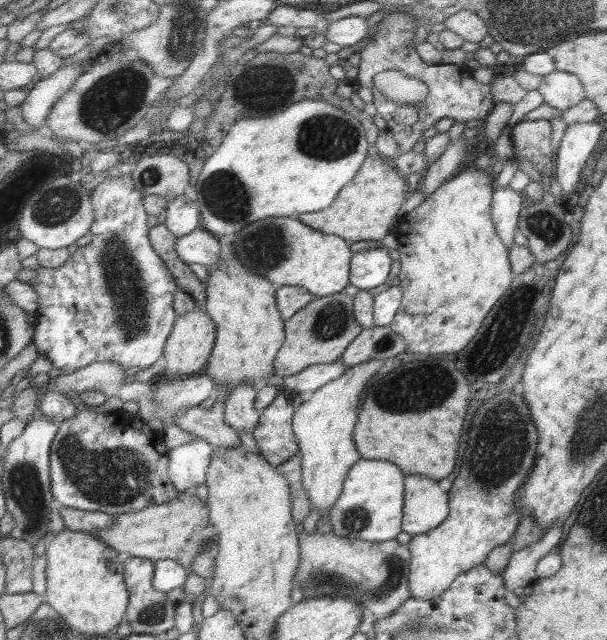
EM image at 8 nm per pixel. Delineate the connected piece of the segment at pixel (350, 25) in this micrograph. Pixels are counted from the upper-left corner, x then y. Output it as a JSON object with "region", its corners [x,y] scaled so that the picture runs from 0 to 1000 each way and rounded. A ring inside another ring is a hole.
{"region":[[[575,25],[544,34],[532,52],[535,66],[550,67],[557,75],[583,70],[588,64],[600,64],[603,52],[603,30],[593,25]]]}

